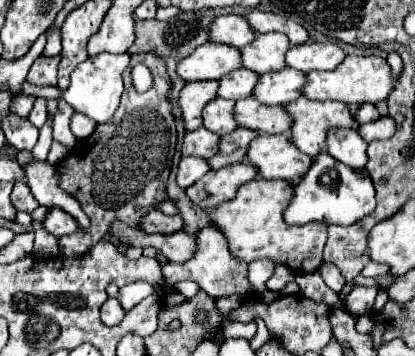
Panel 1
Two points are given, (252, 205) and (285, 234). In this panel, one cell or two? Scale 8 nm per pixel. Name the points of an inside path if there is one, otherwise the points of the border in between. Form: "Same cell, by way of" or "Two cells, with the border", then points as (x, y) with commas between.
Same cell, by way of (274, 219)

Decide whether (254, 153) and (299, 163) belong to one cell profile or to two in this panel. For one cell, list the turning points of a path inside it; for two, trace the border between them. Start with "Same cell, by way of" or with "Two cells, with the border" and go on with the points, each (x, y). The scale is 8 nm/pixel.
Same cell, by way of (270, 160)

